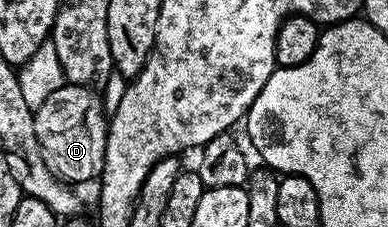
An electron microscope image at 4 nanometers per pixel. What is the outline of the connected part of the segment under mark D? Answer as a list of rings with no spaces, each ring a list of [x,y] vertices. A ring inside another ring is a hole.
[[[62,86],[34,112],[36,141],[48,169],[59,179],[71,184],[97,180],[102,174],[108,116],[101,98],[89,87]]]

